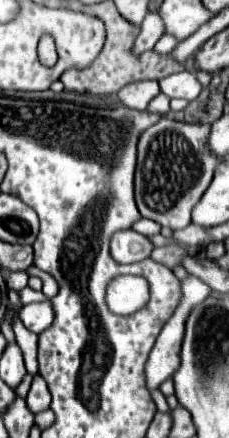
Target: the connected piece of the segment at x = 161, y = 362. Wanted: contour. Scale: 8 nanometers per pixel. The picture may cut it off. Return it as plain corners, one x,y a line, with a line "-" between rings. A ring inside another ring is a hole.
179,300
179,306
175,308
173,316
165,322
161,334
157,336
157,342
145,364
145,380
149,390
157,390
159,384
171,378
173,372
179,368
179,348
189,312
191,306
185,306
185,302

